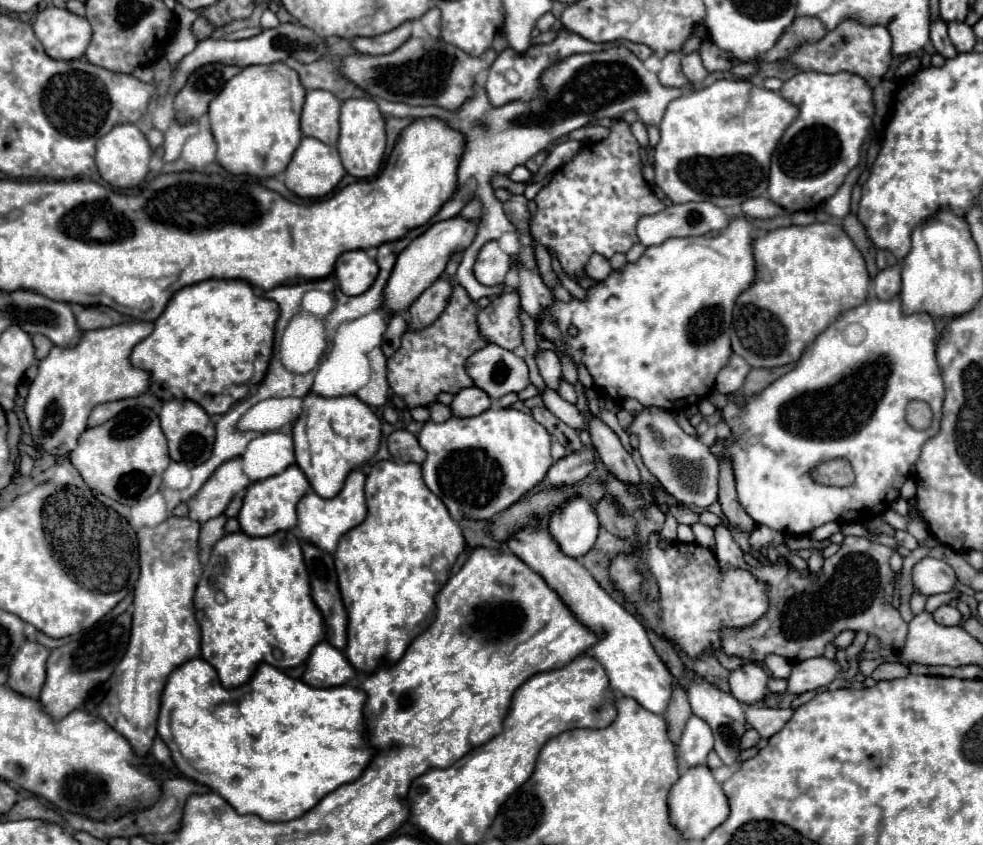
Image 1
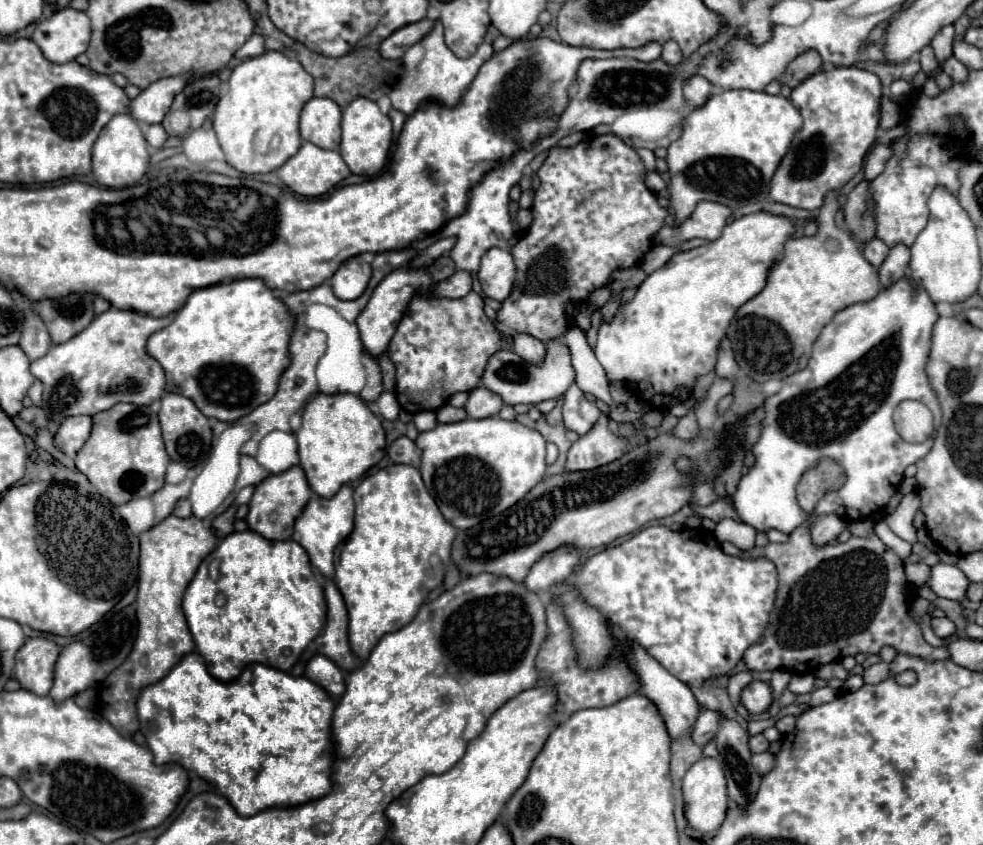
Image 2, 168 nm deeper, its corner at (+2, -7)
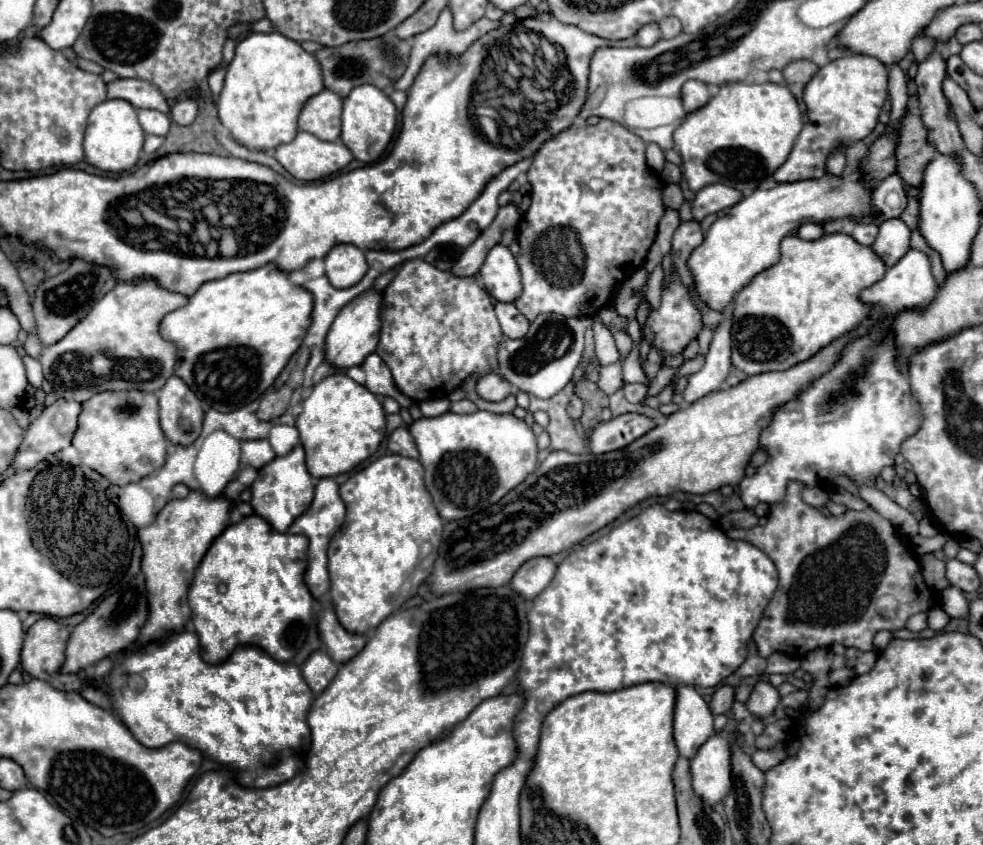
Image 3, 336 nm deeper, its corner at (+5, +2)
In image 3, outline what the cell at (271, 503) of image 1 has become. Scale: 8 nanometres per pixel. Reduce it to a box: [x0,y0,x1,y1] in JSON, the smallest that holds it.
[252,444,314,532]

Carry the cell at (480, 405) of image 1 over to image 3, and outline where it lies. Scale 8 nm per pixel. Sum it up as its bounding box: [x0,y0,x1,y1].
[476,372,512,402]

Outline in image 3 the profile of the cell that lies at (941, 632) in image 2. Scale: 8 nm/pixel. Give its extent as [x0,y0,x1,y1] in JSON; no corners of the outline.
[928,608,950,632]

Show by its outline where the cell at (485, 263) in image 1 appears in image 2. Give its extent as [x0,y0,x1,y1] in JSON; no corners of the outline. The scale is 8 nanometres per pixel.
[479,249,515,303]

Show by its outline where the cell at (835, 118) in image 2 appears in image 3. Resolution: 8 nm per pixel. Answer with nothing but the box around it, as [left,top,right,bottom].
[774,54,888,184]

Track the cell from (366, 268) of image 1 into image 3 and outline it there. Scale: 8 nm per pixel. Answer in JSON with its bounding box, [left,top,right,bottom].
[324,244,368,288]

